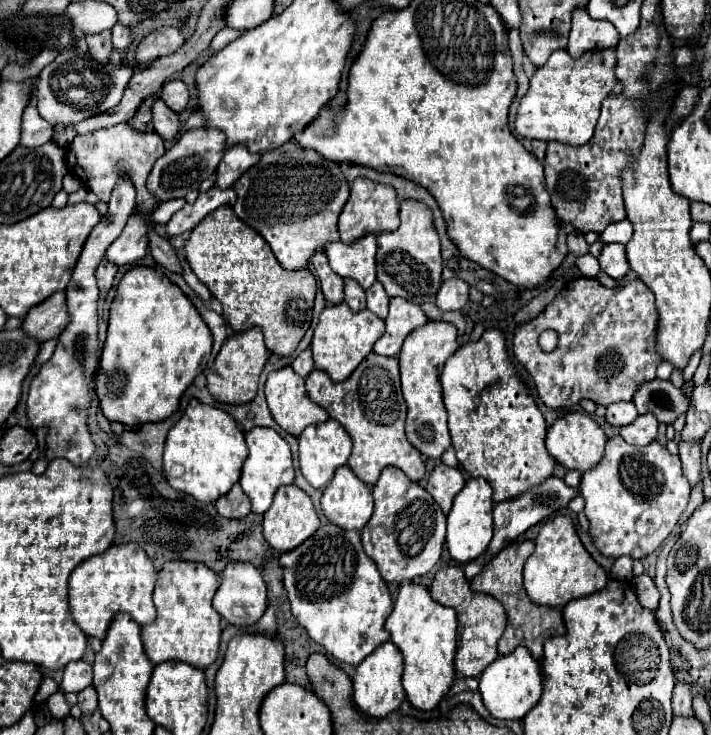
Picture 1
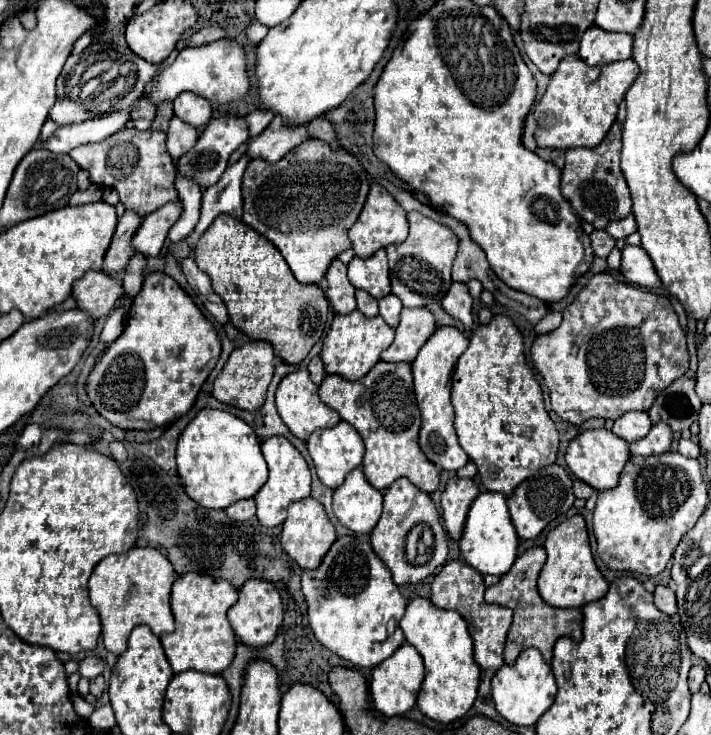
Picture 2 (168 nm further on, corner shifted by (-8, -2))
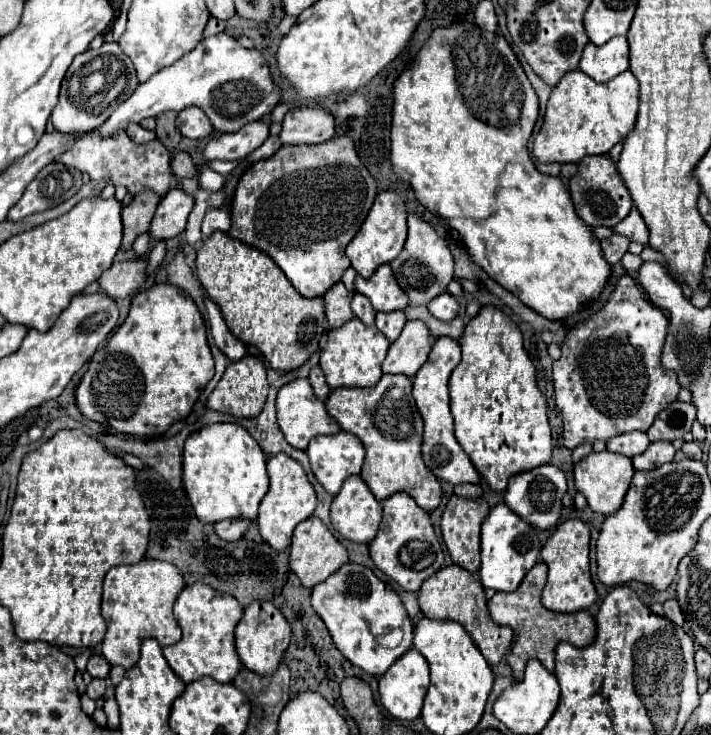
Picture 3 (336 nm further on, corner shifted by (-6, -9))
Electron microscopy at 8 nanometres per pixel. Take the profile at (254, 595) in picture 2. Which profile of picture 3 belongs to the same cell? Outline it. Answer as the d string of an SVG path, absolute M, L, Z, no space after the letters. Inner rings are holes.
M254 601L250 603L250 607L244 609L234 635L236 635L236 651L240 655L242 665L258 675L270 675L278 667L282 653L290 643L290 625L286 617L270 601Z

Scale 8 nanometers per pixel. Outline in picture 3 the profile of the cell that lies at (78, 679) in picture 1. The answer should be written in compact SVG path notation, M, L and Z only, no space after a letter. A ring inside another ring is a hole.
M92 655L92 657L88 659L86 671L88 671L92 677L106 677L108 671L110 671L110 665L108 665L108 661L106 661L102 655Z

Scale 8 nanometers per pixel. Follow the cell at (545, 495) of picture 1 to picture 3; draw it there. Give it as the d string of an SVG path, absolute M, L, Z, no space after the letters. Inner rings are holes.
M542 465L534 471L526 471L522 475L514 475L508 483L506 495L504 495L504 503L520 517L526 519L526 523L530 523L536 529L552 529L558 519L560 519L560 511L562 511L562 497L566 495L568 487L566 487L566 477L564 473L554 467L554 465Z

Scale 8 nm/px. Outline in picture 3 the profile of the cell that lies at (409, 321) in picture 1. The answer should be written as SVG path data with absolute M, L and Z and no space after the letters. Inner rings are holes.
M408 321L404 325L400 337L390 345L388 355L382 363L382 371L414 377L416 371L428 359L432 343L434 343L434 337L430 335L426 323Z

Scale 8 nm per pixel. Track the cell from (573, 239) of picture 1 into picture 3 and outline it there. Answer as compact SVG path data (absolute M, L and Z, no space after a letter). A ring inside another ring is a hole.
M612 235L612 237L604 239L604 241L600 241L606 263L608 263L608 265L618 263L618 261L622 259L622 255L628 251L628 243L630 243L630 241L628 241L626 237L622 237L622 235Z

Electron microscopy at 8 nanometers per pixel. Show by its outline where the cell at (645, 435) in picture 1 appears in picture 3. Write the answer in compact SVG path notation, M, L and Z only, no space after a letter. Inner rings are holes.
M654 441L648 445L648 449L642 455L632 457L632 465L636 471L648 471L664 463L670 463L674 459L674 453L676 449L670 441Z

